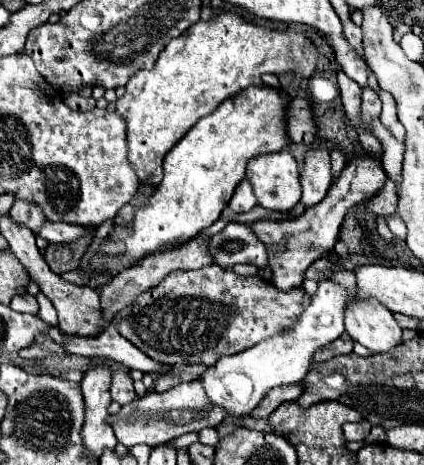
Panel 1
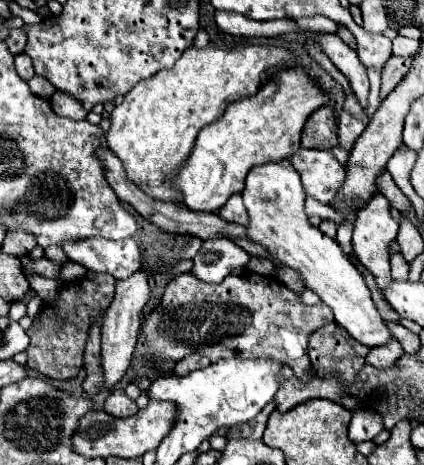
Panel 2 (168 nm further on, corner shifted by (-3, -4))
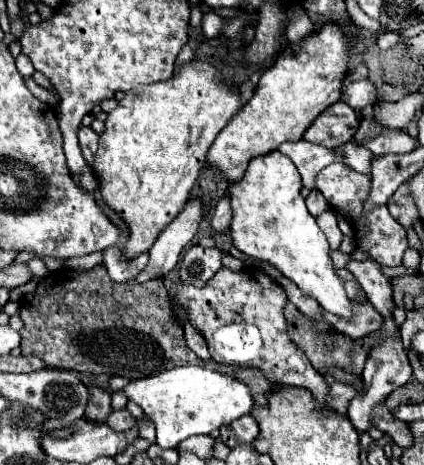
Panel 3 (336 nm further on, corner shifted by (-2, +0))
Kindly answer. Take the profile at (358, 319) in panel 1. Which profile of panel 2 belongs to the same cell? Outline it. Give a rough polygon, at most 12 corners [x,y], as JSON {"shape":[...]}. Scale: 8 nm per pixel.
{"shape":[[290,159],[252,167],[248,237],[368,347],[392,335],[362,273],[308,223]]}

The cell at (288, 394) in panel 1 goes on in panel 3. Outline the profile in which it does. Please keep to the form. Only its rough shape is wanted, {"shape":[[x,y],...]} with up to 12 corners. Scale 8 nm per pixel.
{"shape":[[243,415],[221,427],[221,441],[233,449],[253,443],[259,435],[257,421]]}

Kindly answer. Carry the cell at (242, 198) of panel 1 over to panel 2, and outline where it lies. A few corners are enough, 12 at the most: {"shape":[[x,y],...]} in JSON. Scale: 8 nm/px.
{"shape":[[236,193],[218,213],[222,219],[246,225],[248,213]]}

